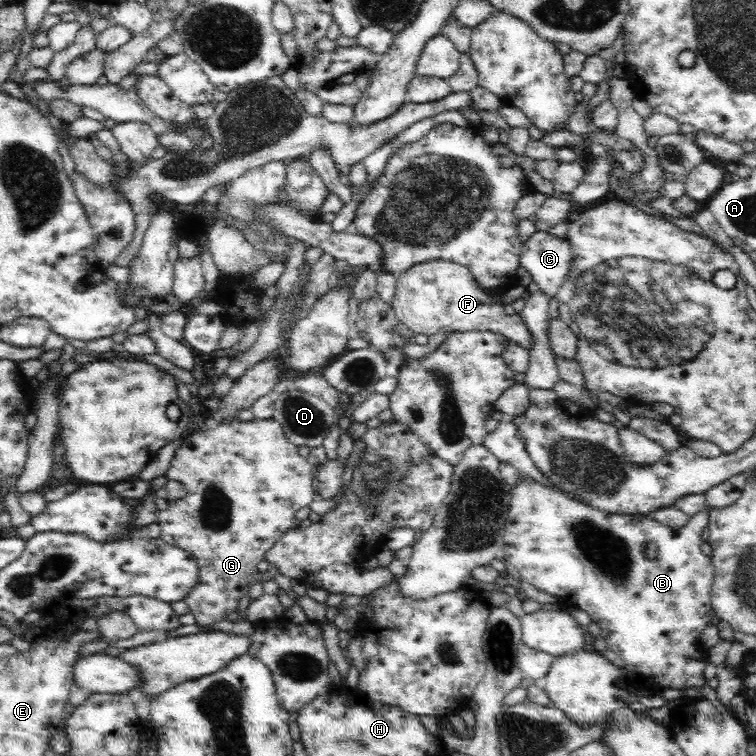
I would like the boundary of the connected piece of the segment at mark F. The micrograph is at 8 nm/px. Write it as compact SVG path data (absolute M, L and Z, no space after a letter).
M427 261L396 276L396 292L394 292L392 309L395 312L396 319L408 326L408 329L416 335L431 336L438 332L453 333L468 332L468 330L498 332L520 348L532 350L532 346L534 346L533 335L530 333L529 327L526 326L526 322L518 313L509 316L502 306L493 305L491 297L492 293L483 290L468 268L449 261Z

